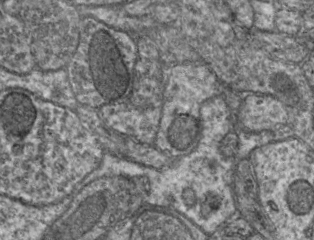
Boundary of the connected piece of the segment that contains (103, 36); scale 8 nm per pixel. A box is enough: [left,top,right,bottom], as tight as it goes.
[65,16,139,109]

